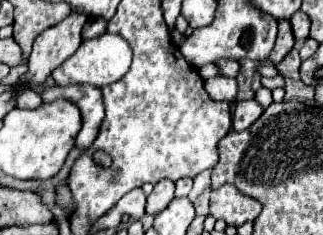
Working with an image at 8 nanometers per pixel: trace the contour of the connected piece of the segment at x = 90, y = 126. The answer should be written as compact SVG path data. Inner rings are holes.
M68 85L68 87L48 87L42 93L44 103L52 103L56 99L72 101L82 115L82 129L76 137L76 147L86 149L96 139L100 121L104 119L104 103L102 103L102 91L92 85Z

